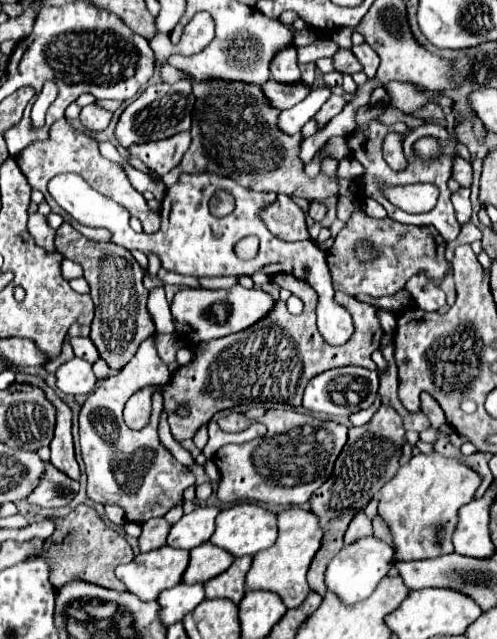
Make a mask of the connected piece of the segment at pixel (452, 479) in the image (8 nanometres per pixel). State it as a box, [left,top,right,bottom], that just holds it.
[379,452,481,562]

